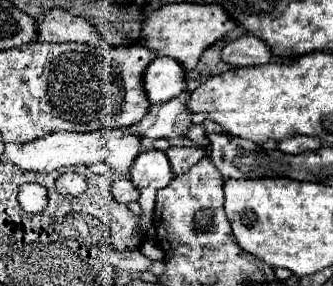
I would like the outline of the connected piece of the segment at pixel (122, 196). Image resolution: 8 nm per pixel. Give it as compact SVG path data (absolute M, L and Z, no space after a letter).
M118 179L118 181L114 181L114 183L110 185L110 189L112 189L112 195L116 197L116 201L120 201L120 203L138 201L138 191L134 189L132 181L128 181L128 179Z

